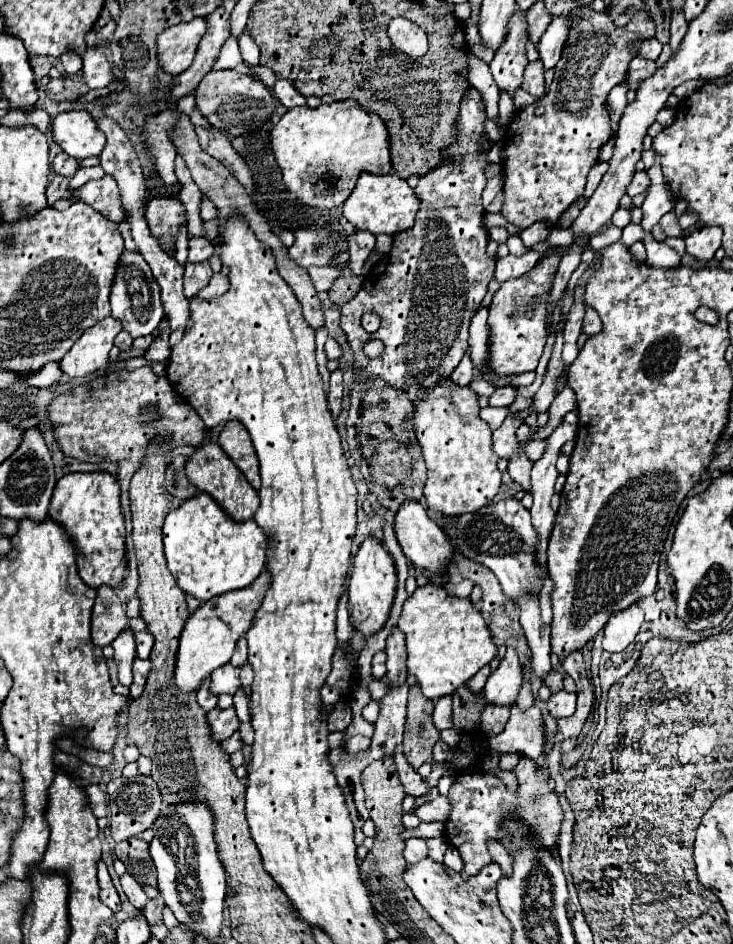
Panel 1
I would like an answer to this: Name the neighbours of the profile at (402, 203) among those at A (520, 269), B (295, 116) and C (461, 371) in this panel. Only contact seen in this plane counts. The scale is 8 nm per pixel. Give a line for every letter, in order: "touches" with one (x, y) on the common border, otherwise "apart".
A: apart
B: touches (357, 180)
C: apart

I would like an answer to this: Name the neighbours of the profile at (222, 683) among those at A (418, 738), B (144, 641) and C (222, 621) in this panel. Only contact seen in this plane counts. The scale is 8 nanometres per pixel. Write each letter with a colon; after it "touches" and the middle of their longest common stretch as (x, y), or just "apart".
A: apart
B: apart
C: touches (218, 667)

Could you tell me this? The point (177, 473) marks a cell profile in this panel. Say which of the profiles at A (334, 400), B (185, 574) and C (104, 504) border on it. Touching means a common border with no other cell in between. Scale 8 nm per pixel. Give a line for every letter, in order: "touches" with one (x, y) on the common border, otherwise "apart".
A: apart
B: touches (192, 497)
C: apart

